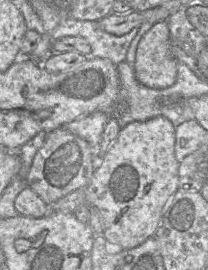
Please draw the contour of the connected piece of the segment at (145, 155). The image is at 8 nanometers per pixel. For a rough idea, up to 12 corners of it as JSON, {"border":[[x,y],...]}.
{"border":[[175,125],[121,128],[88,186],[48,213],[95,206],[110,253],[153,237],[179,190]]}

